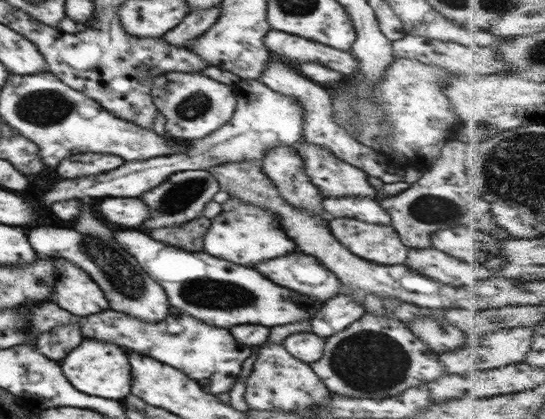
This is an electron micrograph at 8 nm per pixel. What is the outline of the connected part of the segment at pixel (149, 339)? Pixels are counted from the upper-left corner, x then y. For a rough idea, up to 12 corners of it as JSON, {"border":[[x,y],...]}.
{"border":[[172,306],[161,323],[116,310],[81,319],[111,341],[231,391],[253,353],[229,329]]}

